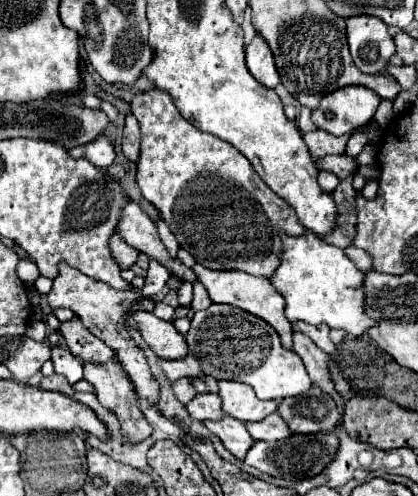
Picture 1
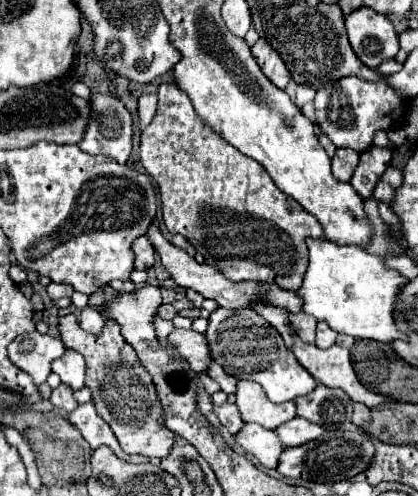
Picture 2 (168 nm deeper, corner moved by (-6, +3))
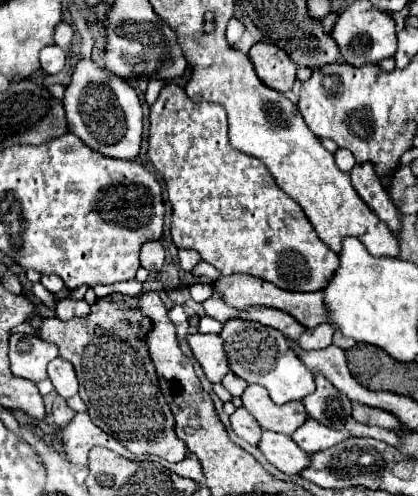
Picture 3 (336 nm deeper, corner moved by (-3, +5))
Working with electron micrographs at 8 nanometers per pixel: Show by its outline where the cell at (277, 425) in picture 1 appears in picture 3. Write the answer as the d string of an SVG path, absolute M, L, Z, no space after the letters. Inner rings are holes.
M308 419L300 429L296 429L296 433L292 433L292 441L306 453L328 449L346 437L350 437L350 433L330 429L314 419Z

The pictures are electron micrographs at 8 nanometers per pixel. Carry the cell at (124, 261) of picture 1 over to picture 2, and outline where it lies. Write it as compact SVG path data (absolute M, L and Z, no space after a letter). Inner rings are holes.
M139 237L133 243L135 251L135 269L149 269L155 263L155 249L147 237Z

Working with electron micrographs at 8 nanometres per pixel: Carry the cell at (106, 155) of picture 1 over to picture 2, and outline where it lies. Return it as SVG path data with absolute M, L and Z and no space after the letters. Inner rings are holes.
M93 93L89 97L89 105L91 105L91 117L87 123L87 131L83 133L83 141L79 143L79 147L87 153L93 155L107 155L119 163L127 163L131 149L133 149L133 117L131 113L125 109L125 105L113 97L113 95L103 95L103 93Z

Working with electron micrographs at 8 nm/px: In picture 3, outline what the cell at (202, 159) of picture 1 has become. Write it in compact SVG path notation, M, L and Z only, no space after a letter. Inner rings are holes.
M168 83L150 107L148 153L146 157L162 175L172 205L170 233L176 247L196 249L222 275L246 273L260 277L288 291L320 291L338 267L338 255L320 241L302 207L278 189L274 177L262 161L236 151L228 141L226 113L214 103L194 103L182 87Z

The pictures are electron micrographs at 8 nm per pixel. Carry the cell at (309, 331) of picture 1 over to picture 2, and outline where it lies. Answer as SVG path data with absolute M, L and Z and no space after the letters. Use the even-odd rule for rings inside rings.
M319 321L317 323L317 339L315 339L315 345L319 349L329 349L331 345L335 345L335 339L337 339L337 331L333 331L327 323Z

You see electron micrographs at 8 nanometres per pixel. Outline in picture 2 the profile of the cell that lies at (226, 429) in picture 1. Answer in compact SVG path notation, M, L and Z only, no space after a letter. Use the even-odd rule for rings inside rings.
M245 423L243 431L239 431L239 435L235 435L235 439L263 467L277 469L279 457L285 451L285 445L279 441L275 431L269 431L265 427L255 425L255 423Z

